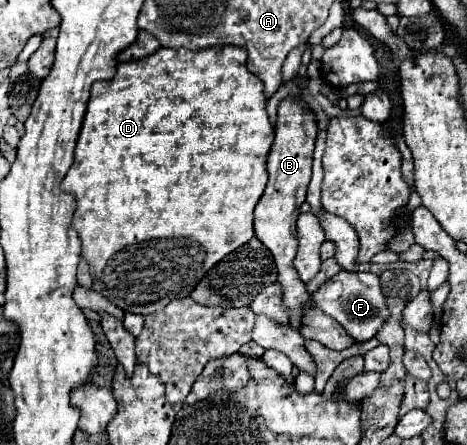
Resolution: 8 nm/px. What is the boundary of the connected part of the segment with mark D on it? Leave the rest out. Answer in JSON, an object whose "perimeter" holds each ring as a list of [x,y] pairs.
{"perimeter":[[[159,47],[153,55],[119,63],[117,73],[109,81],[95,81],[91,87],[91,99],[87,105],[87,113],[83,119],[83,127],[75,147],[75,161],[61,181],[61,189],[71,193],[77,199],[77,209],[73,213],[71,227],[77,231],[81,239],[81,257],[87,259],[89,271],[93,277],[93,291],[101,293],[113,305],[121,307],[125,313],[149,315],[163,309],[173,299],[187,297],[197,281],[227,253],[245,245],[253,233],[253,209],[261,199],[267,185],[267,155],[271,151],[271,143],[275,139],[273,125],[269,123],[265,105],[267,99],[263,95],[263,83],[245,69],[247,53],[241,47],[209,47],[203,51],[189,49],[165,49]]]}

